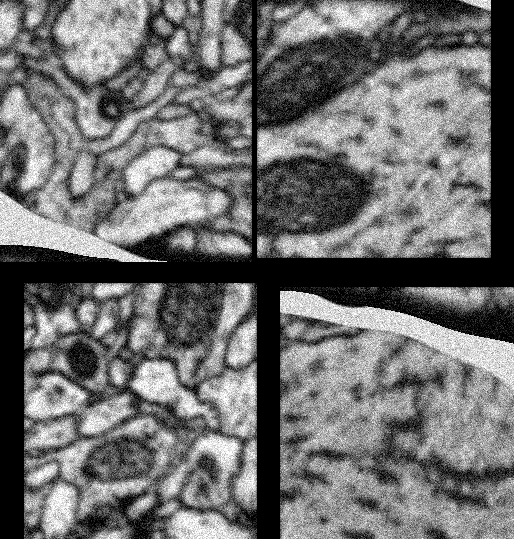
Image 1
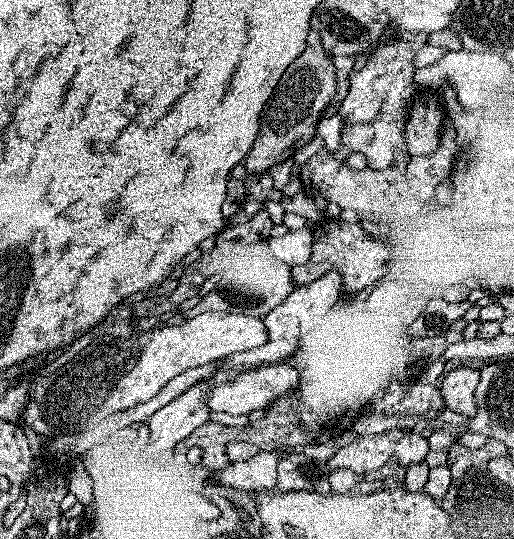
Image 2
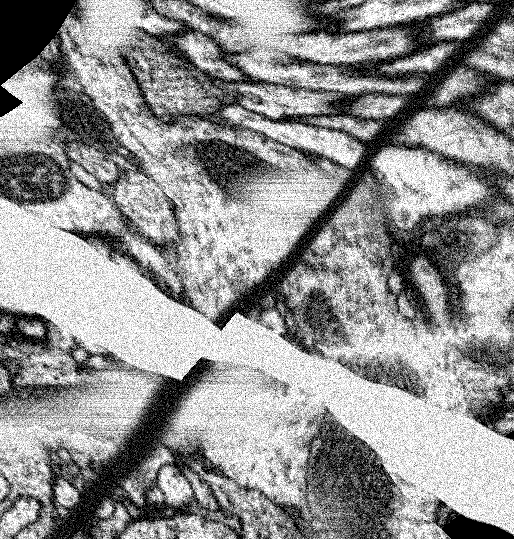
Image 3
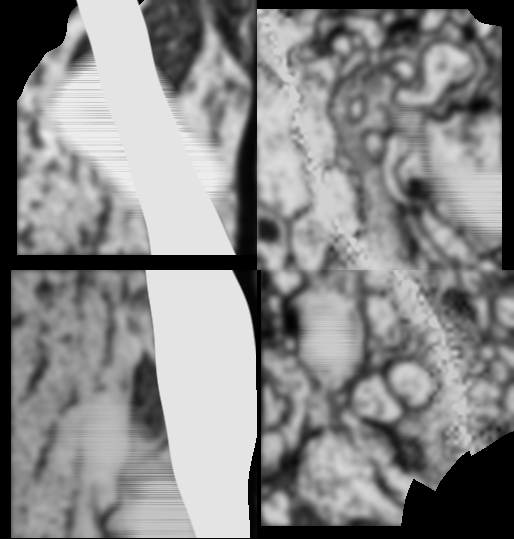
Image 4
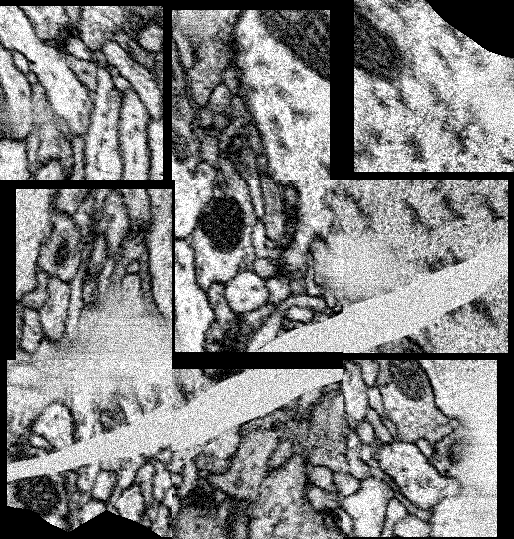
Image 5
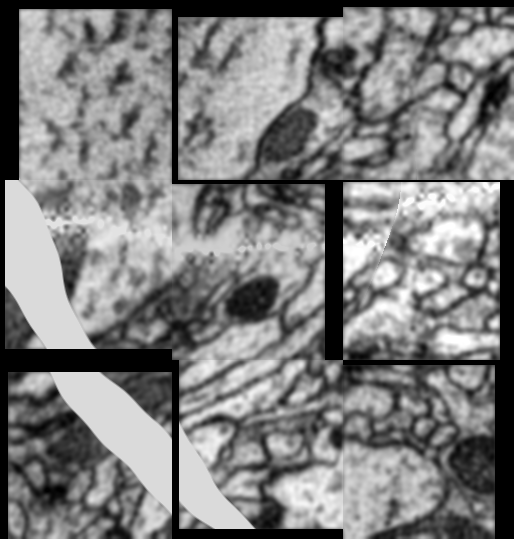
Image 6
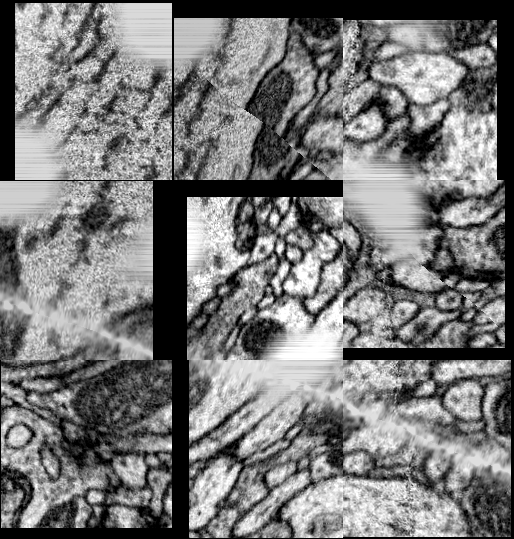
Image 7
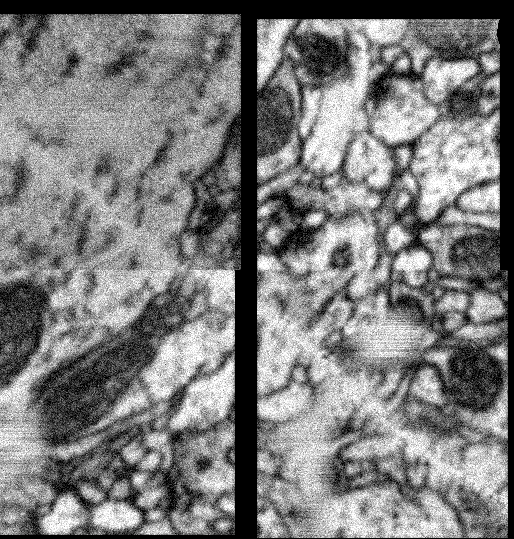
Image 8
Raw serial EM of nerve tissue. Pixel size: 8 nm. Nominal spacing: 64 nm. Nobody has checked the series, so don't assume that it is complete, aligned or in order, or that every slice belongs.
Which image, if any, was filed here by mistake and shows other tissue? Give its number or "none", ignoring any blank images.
3

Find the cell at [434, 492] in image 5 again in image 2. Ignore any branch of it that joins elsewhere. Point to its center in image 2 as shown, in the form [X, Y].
[367, 87]

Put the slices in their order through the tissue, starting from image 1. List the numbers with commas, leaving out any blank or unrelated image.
1, 8, 4, 2, 7, 6, 5

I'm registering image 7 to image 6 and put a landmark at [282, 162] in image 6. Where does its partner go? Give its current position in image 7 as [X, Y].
[272, 163]

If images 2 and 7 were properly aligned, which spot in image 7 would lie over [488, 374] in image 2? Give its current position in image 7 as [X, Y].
[488, 390]

